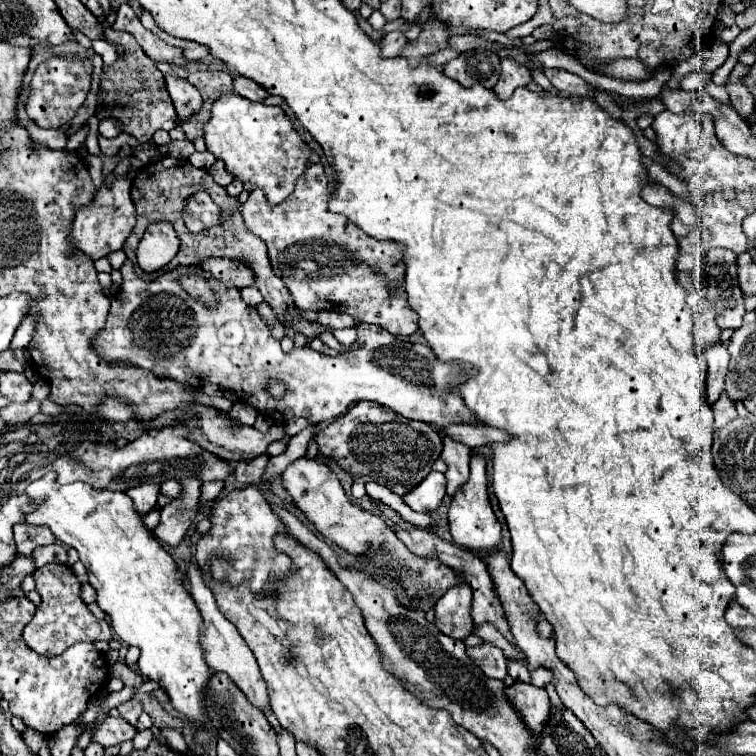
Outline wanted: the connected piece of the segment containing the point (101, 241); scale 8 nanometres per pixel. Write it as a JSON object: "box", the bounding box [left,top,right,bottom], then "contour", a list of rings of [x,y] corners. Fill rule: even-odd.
{"box":[70,177,136,261],"contour":[[[118,177],[112,183],[112,189],[104,185],[100,191],[96,191],[94,201],[76,213],[76,221],[70,231],[70,249],[82,253],[90,261],[108,257],[110,253],[122,249],[134,223],[136,223],[136,211],[134,203],[130,201],[130,181],[126,177]]]}

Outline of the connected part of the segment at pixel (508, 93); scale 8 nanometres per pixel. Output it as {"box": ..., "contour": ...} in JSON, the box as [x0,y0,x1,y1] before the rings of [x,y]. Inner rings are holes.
{"box":[494,59,532,99],"contour":[[[502,59],[502,75],[498,85],[494,87],[494,93],[500,99],[508,99],[512,97],[516,87],[526,87],[530,81],[532,81],[532,75],[526,67],[514,63],[512,59]]]}

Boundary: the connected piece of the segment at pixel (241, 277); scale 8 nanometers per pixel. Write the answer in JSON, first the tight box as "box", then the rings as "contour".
{"box":[200,257,254,289],"contour":[[[210,257],[210,259],[204,259],[200,263],[200,267],[202,267],[204,273],[210,273],[216,281],[220,281],[220,283],[224,283],[228,287],[244,289],[244,287],[254,285],[252,269],[248,269],[248,265],[244,265],[244,261],[240,261],[240,259],[228,259],[228,257],[216,259],[216,257]]]}

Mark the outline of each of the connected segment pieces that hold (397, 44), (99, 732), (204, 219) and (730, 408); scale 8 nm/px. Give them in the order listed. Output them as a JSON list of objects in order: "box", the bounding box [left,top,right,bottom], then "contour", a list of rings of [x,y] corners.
[{"box":[380,31,408,57],"contour":[[[402,31],[386,33],[386,37],[384,37],[382,43],[380,43],[380,47],[382,47],[382,57],[396,57],[406,43],[408,43],[408,39],[404,37]]]},{"box":[90,716,136,749],"contour":[[[108,716],[104,721],[96,721],[90,727],[90,733],[92,733],[92,741],[108,749],[108,747],[120,745],[126,739],[134,739],[136,727],[128,725],[128,721],[124,721],[122,717]]]},{"box":[183,191,228,233],"contour":[[[199,191],[192,195],[183,209],[184,223],[192,233],[200,233],[212,225],[220,225],[220,215],[228,215],[228,211],[222,211],[211,199],[208,193]]]},{"box":[712,393,736,429],"contour":[[[726,393],[720,395],[720,399],[712,405],[712,411],[714,411],[714,427],[720,429],[724,425],[728,425],[734,417],[736,417],[736,407],[734,407],[734,401],[728,399]]]}]

